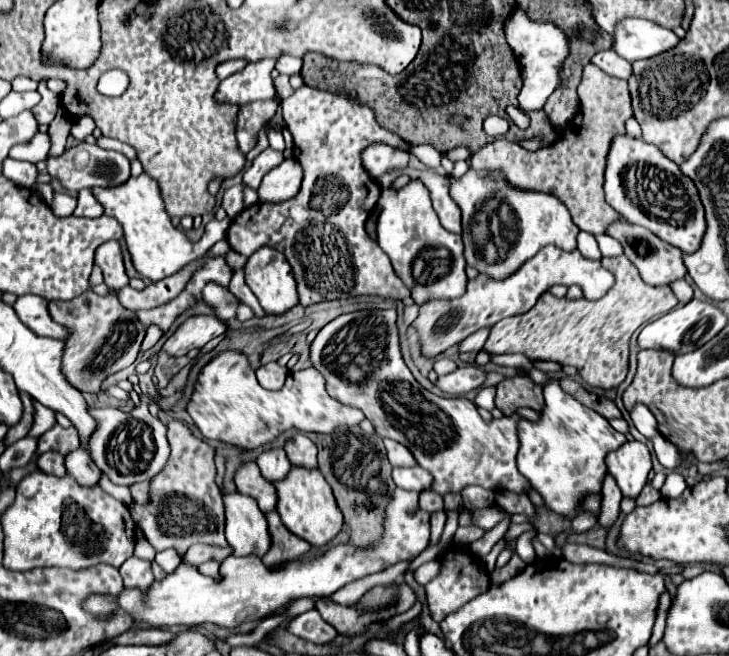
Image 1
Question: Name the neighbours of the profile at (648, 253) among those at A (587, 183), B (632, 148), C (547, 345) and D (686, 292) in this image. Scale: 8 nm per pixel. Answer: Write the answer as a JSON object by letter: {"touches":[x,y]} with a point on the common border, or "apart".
{"A":{"touches":[613,224]},"B":{"touches":[655,235]},"C":{"touches":[640,275]},"D":{"touches":[676,280]}}

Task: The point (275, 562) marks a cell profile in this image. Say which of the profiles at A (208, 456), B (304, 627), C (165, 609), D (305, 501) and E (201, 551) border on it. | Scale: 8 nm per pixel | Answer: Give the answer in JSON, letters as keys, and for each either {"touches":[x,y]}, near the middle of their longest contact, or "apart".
{"A":"apart","B":"apart","C":{"touches":[280,567]},"D":{"touches":[290,530]},"E":"apart"}

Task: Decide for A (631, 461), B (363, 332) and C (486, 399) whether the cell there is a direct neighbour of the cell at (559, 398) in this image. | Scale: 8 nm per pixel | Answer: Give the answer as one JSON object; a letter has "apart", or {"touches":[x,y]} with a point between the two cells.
{"A":{"touches":[609,452]},"B":{"touches":[519,446]},"C":"apart"}

